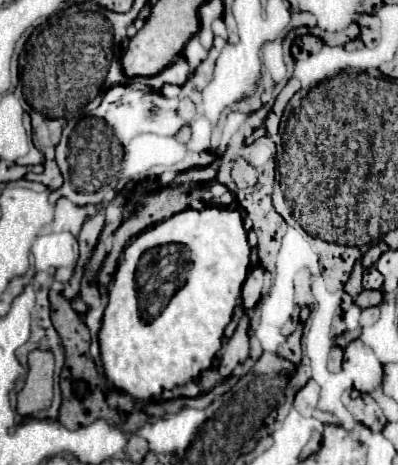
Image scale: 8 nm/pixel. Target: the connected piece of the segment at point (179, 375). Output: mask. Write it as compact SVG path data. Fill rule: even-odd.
M206 205L202 211L184 209L136 235L122 253L98 333L106 377L134 399L146 401L160 395L164 389L172 389L174 385L184 385L196 379L200 371L206 371L212 365L214 355L222 347L222 335L240 297L248 269L250 245L244 229L244 219L234 207ZM168 265L172 265L174 269L190 269L180 289L172 287L172 281L168 281L172 279L172 275L168 275L172 273Z

